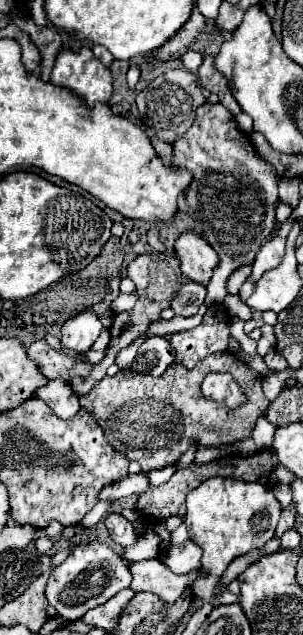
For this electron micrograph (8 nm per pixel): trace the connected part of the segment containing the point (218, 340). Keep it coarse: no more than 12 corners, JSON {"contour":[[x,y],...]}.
{"contour":[[224,304],[198,328],[172,334],[176,362],[194,368],[230,342]]}

